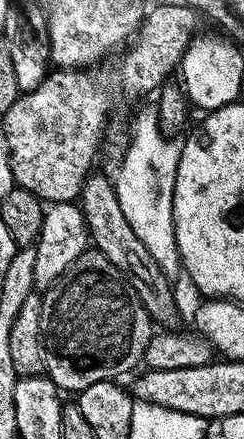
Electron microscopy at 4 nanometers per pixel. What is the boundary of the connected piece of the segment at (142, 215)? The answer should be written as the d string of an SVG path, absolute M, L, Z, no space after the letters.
M155 108L144 109L132 121L132 138L128 141L128 150L124 153L124 158L120 161L120 170L114 173L114 184L118 203L122 203L122 215L126 215L126 223L134 227L134 235L142 239L146 251L158 263L158 267L169 279L175 278L175 273L181 272L180 252L176 242L176 232L174 231L174 183L176 182L176 172L180 162L179 140L173 139L165 134L160 127L160 120Z

